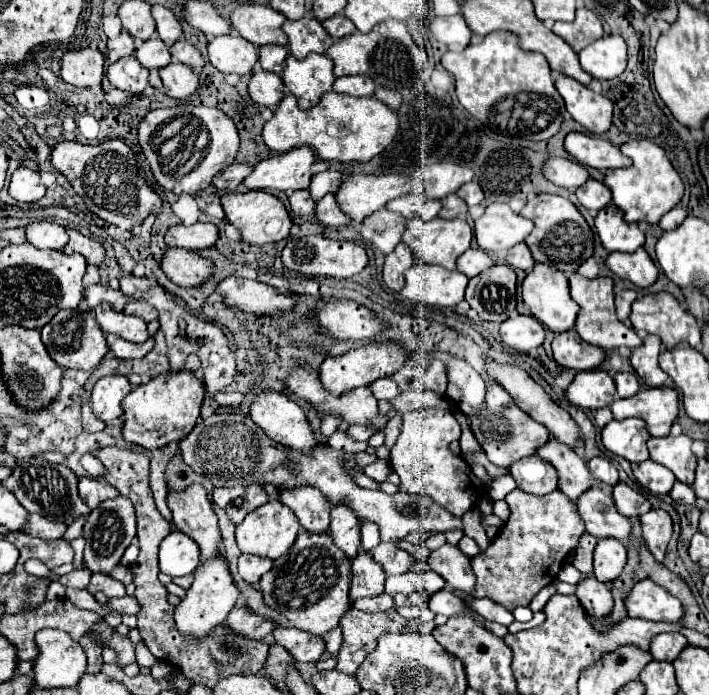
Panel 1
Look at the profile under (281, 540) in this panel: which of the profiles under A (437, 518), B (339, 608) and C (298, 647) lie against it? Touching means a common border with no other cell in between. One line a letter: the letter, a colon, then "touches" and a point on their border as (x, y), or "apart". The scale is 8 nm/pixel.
A: touches (292, 511)
B: touches (289, 547)
C: apart

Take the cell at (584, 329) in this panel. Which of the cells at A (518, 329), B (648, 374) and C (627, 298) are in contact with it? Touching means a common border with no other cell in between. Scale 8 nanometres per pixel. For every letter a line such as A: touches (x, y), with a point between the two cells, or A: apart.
A: apart
B: touches (635, 346)
C: touches (614, 308)

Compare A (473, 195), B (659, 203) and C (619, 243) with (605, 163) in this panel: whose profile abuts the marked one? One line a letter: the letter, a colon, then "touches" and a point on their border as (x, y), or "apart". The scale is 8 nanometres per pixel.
A: apart
B: touches (620, 167)
C: apart

